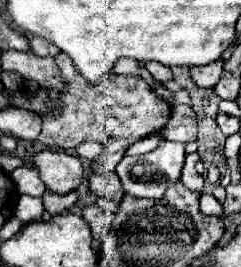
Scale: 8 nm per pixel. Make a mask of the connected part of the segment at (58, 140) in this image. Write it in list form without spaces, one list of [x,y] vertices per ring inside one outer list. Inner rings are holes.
[[[63,53],[55,55],[55,63],[61,71],[65,89],[59,93],[61,111],[49,111],[43,115],[43,129],[39,141],[49,149],[75,149],[83,141],[99,141],[107,147],[107,153],[123,153],[127,145],[147,137],[149,133],[159,133],[171,119],[171,105],[163,101],[141,77],[111,75],[107,83],[99,87],[87,83],[73,67],[71,59]]]

